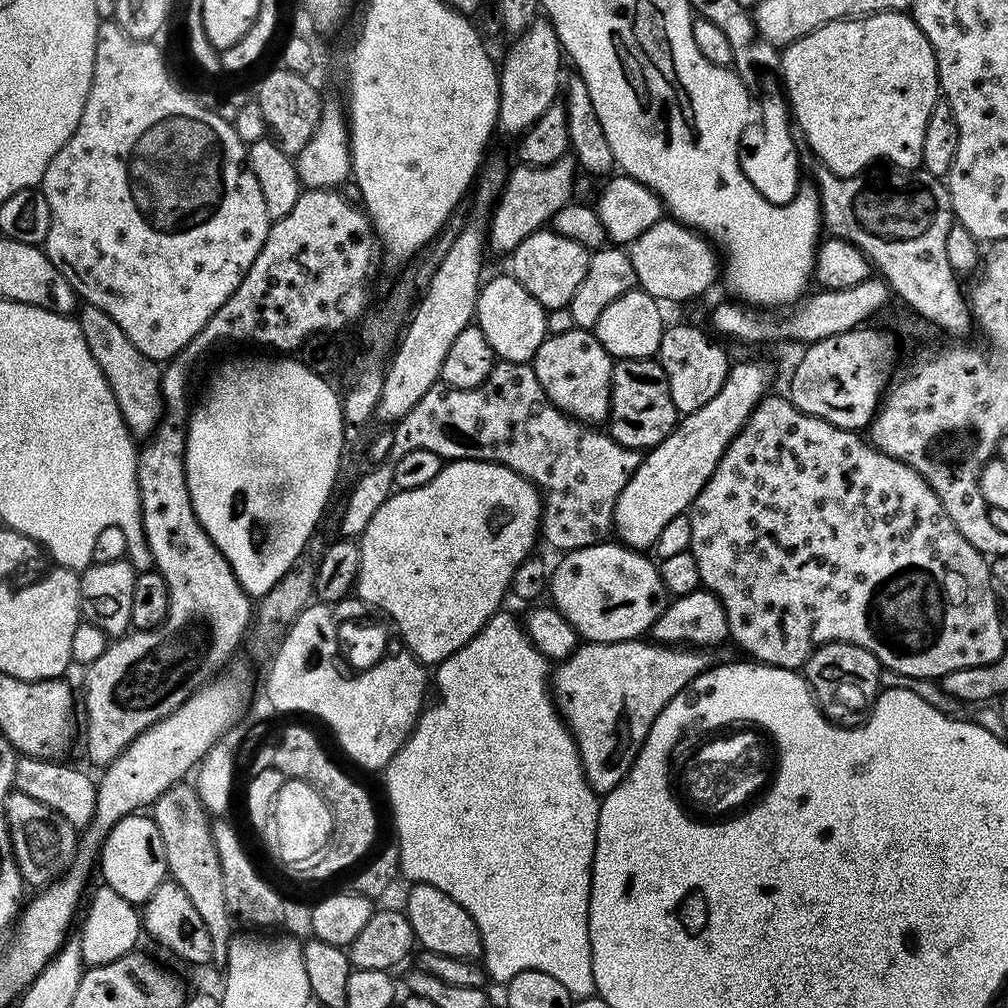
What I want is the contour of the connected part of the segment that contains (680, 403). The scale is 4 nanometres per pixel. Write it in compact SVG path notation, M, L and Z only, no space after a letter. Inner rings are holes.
M676 324L673 328L672 325L665 327L662 334L658 359L666 374L666 382L670 382L670 398L674 398L674 406L680 414L702 410L702 406L722 390L722 382L726 382L730 359L705 332L692 324Z

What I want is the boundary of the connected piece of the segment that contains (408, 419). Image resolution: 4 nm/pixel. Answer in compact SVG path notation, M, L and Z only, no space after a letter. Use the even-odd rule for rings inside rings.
M500 360L493 363L488 379L476 388L470 390L458 390L457 388L449 388L447 386L437 386L426 390L426 394L422 394L418 406L414 406L414 410L410 410L410 414L406 414L398 421L395 421L394 431L392 432L392 456L397 457L402 454L410 454L410 450L430 450L434 454L438 454L445 461L453 460L491 460L493 464L501 464L510 470L514 470L522 478L531 480L536 486L536 491L542 497L542 507L540 510L540 532L542 540L549 544L552 548L557 548L557 553L563 554L573 552L579 548L585 548L591 544L599 544L605 539L607 532L613 531L612 515L614 514L614 506L618 502L618 496L622 494L622 490L626 490L626 482L630 482L630 478L634 474L634 470L638 470L642 456L637 449L624 448L619 442L612 439L607 431L601 430L596 426L582 424L578 420L573 420L571 416L567 416L565 412L560 412L546 398L546 394L542 390L542 386L538 386L538 378L534 374L531 363L515 364L509 360Z

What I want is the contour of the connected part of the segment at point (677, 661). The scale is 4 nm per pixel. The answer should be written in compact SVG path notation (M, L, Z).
M637 638L634 640L623 640L622 642L602 642L601 644L584 642L570 654L568 660L555 665L554 671L550 676L552 698L556 705L556 710L560 714L560 719L567 724L568 731L572 733L572 736L576 740L576 746L580 750L580 761L584 767L584 776L588 779L588 784L592 787L593 792L597 794L607 794L610 790L614 790L614 786L618 786L618 782L622 782L622 778L631 770L632 763L636 761L636 755L639 754L640 747L644 745L644 739L648 737L648 731L654 722L654 718L658 718L660 711L667 706L693 678L708 671L710 667L708 655L709 653L707 651L697 650L692 646L669 646L667 644Z

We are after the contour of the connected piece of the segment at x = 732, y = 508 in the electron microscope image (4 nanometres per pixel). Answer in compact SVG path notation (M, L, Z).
M765 395L758 402L742 430L730 442L726 454L722 454L722 462L718 462L714 474L710 474L710 482L702 486L687 513L692 543L690 551L694 562L698 562L701 585L722 602L731 643L736 643L748 655L745 657L753 661L768 664L771 668L800 670L814 649L837 640L870 650L888 672L915 680L935 681L954 670L994 663L1006 651L1006 644L1004 628L1000 625L1000 608L996 605L998 588L992 579L989 561L979 548L970 546L970 542L958 534L954 522L950 522L950 514L946 514L938 494L934 494L922 474L877 450L865 437L864 440L860 437L863 435L859 431L839 428L822 418L814 418L795 408L787 395L772 395Z

